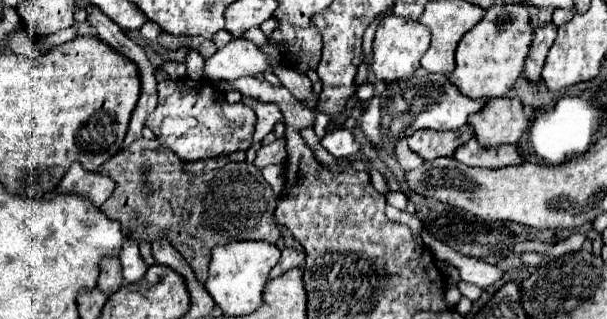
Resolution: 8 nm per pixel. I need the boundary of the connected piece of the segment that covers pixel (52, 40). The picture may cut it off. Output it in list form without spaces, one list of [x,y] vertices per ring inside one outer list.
[[[72,25],[72,27],[68,27],[68,29],[62,29],[62,31],[58,31],[58,33],[52,33],[52,35],[48,35],[48,37],[38,37],[36,43],[44,45],[44,47],[56,47],[56,45],[60,45],[60,43],[66,43],[66,41],[74,39],[76,35],[80,35],[80,31],[76,29],[76,25]]]

